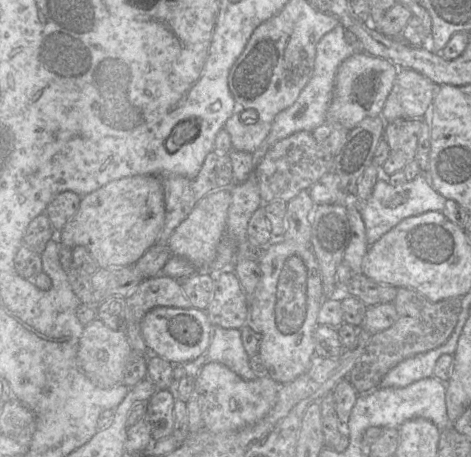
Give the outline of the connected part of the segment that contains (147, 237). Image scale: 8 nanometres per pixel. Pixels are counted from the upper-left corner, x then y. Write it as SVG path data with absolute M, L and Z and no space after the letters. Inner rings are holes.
M135 175L113 180L83 196L76 214L57 232L59 242L70 248L87 248L99 268L134 265L156 244L165 222L165 203L162 182L158 175Z

